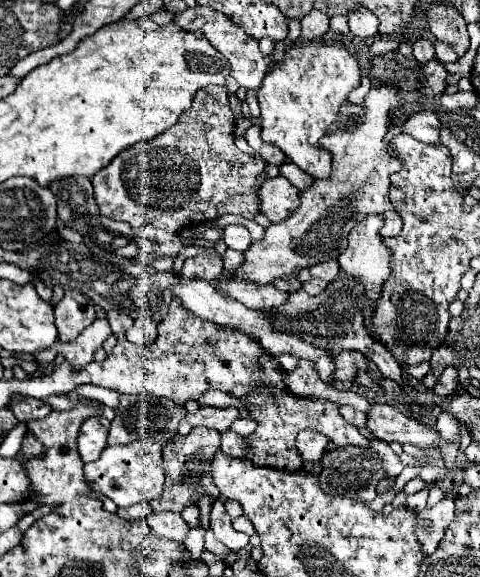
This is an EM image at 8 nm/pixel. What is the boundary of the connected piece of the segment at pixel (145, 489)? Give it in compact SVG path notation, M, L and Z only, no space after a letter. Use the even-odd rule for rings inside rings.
M131 442L129 446L107 446L101 452L99 460L85 464L85 476L95 490L111 498L121 508L159 500L165 482L161 446L149 446L147 442Z

